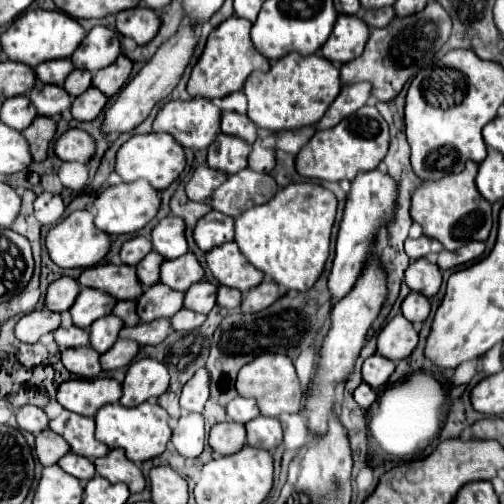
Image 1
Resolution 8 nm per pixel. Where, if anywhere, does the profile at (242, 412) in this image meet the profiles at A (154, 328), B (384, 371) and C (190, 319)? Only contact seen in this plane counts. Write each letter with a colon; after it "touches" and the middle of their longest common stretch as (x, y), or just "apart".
A: apart
B: apart
C: apart

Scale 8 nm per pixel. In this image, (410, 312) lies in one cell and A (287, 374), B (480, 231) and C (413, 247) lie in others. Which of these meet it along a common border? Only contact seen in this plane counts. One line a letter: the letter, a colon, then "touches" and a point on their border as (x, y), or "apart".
A: apart
B: apart
C: apart

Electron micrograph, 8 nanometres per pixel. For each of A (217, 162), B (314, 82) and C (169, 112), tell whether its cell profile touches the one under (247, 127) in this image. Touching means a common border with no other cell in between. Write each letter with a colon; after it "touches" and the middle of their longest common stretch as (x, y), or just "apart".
A: touches (237, 137)
B: touches (252, 122)
C: touches (220, 121)

